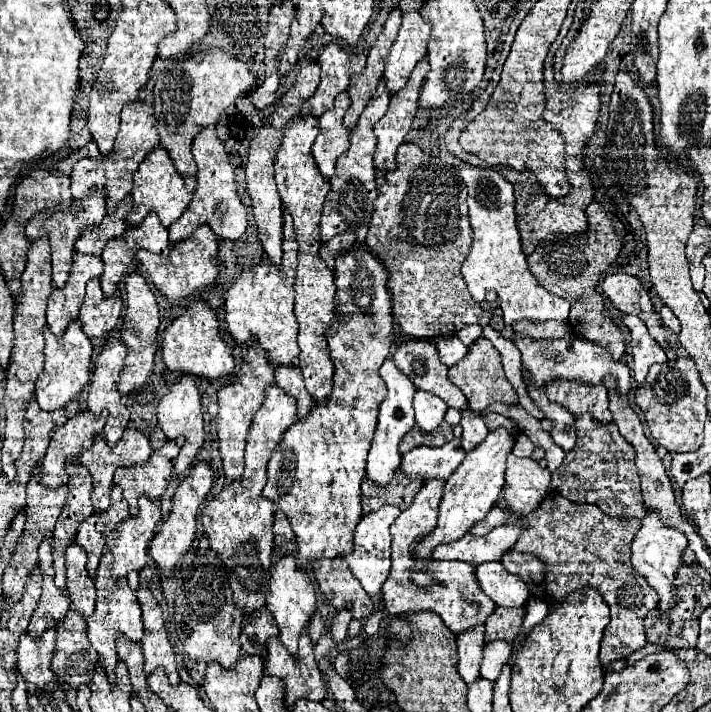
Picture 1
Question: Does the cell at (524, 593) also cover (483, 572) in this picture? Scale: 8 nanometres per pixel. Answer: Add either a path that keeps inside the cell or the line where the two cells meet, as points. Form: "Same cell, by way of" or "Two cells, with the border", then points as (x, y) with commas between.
Same cell, by way of (502, 588)

